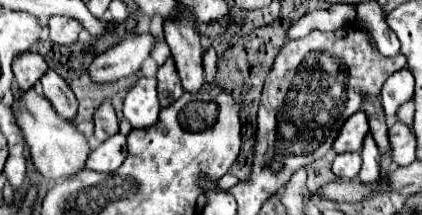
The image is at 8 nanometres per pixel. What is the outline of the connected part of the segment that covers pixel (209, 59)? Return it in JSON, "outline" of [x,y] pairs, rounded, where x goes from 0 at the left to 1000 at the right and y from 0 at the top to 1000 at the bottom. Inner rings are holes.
{"outline":[[[495,223],[495,251],[481,251],[481,316],[486,316],[486,372],[500,391],[514,344],[514,242]]]}

